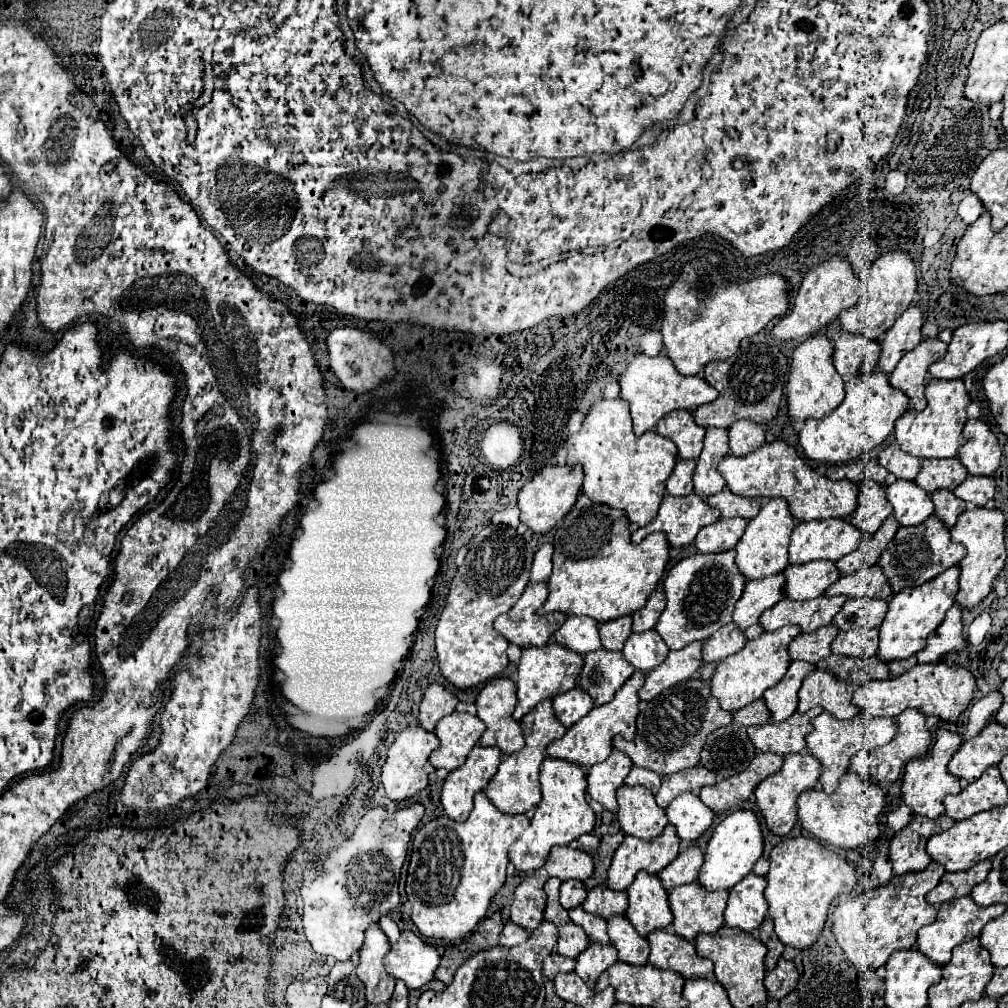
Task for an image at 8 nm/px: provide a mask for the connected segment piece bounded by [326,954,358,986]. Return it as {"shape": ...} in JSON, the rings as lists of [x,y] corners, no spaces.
{"shape":[[[354,954],[354,956],[352,956],[350,960],[346,960],[346,962],[336,962],[334,968],[330,970],[330,974],[326,976],[328,984],[334,986],[334,984],[338,984],[340,980],[348,978],[348,976],[356,970],[356,966],[358,966],[358,954]]]}

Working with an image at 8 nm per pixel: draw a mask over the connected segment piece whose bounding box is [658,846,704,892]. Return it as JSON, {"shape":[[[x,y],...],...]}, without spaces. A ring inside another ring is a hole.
{"shape":[[[692,846],[688,848],[686,852],[678,854],[678,858],[674,862],[670,862],[660,874],[660,882],[664,886],[664,890],[672,890],[672,888],[678,888],[678,886],[684,886],[684,884],[690,884],[696,880],[698,872],[700,872],[700,866],[704,862],[704,854],[700,848]]]}

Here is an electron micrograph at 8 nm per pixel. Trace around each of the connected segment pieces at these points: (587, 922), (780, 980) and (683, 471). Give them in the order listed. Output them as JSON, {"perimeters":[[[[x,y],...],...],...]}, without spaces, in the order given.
{"perimeters":[[[[582,906],[570,910],[570,920],[578,926],[584,928],[586,936],[590,942],[600,942],[600,944],[610,944],[610,938],[606,934],[606,922],[594,914],[588,914],[582,910]]],[[[780,958],[776,968],[770,970],[764,980],[764,988],[766,988],[768,998],[772,998],[772,1000],[784,998],[786,994],[790,994],[794,990],[796,980],[798,980],[798,972],[796,972],[794,962]]],[[[678,460],[672,476],[666,482],[666,492],[670,496],[688,496],[694,490],[692,484],[692,474],[694,474],[694,460]]]]}

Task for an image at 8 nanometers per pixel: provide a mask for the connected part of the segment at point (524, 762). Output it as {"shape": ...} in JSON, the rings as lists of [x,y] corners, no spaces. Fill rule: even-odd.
{"shape":[[[550,700],[540,702],[532,712],[528,712],[520,722],[522,734],[524,734],[524,748],[520,752],[514,752],[510,756],[504,756],[502,764],[498,766],[498,772],[486,786],[488,800],[504,814],[526,814],[540,802],[540,784],[538,784],[538,768],[544,760],[544,750],[550,742],[562,738],[566,734],[566,728],[556,720],[554,708]]]}

